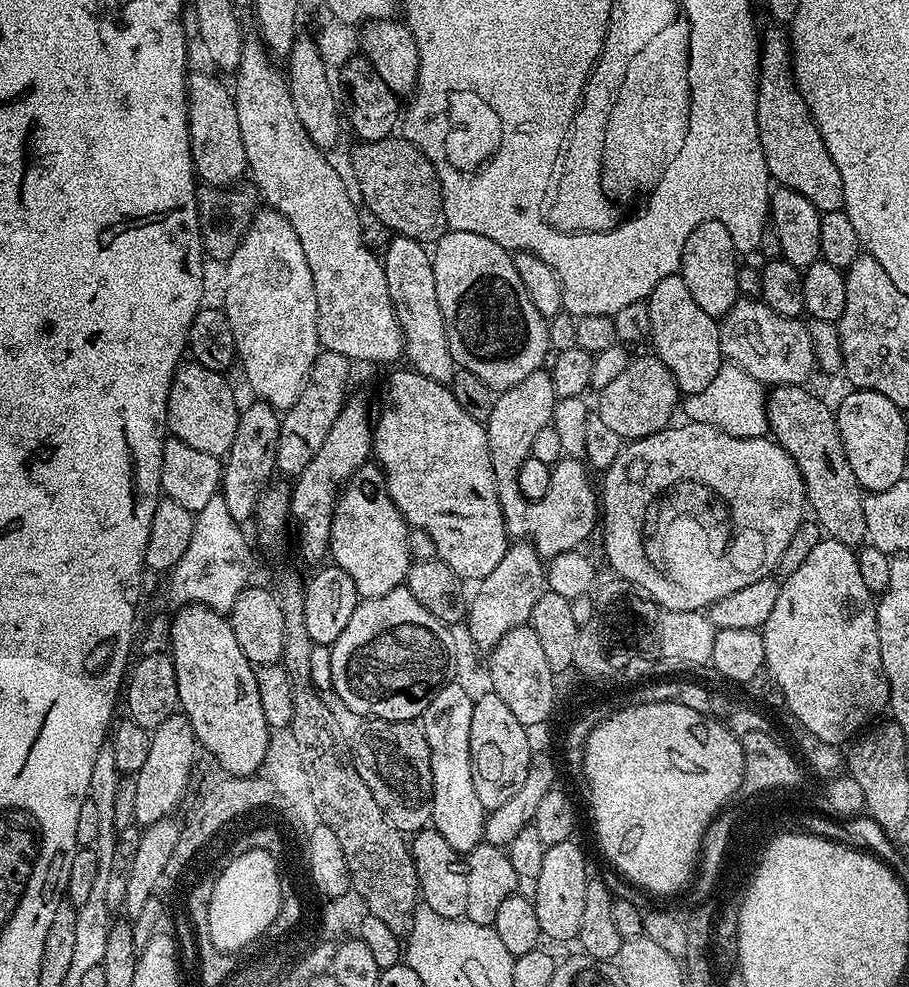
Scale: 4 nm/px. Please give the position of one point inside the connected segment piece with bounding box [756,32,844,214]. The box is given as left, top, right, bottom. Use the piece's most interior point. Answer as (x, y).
(796, 157)

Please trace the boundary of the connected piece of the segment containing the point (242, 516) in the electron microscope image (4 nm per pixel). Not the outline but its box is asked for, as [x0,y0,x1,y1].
[222,398,281,522]

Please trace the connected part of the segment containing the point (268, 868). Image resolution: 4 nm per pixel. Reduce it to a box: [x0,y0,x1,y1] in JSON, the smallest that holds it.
[209,850,282,954]

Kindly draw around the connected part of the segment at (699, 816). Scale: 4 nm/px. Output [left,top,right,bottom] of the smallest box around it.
[583,702,740,892]

